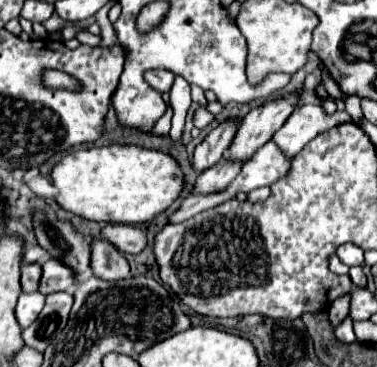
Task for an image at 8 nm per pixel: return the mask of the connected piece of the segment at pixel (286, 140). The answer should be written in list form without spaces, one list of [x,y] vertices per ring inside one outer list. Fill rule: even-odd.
[[[303,104],[299,108],[295,108],[295,112],[287,118],[287,122],[275,132],[271,142],[275,142],[281,148],[283,156],[293,158],[317,134],[321,134],[333,126],[345,124],[349,120],[351,118],[347,112],[335,112],[329,116],[323,112],[321,106]]]

